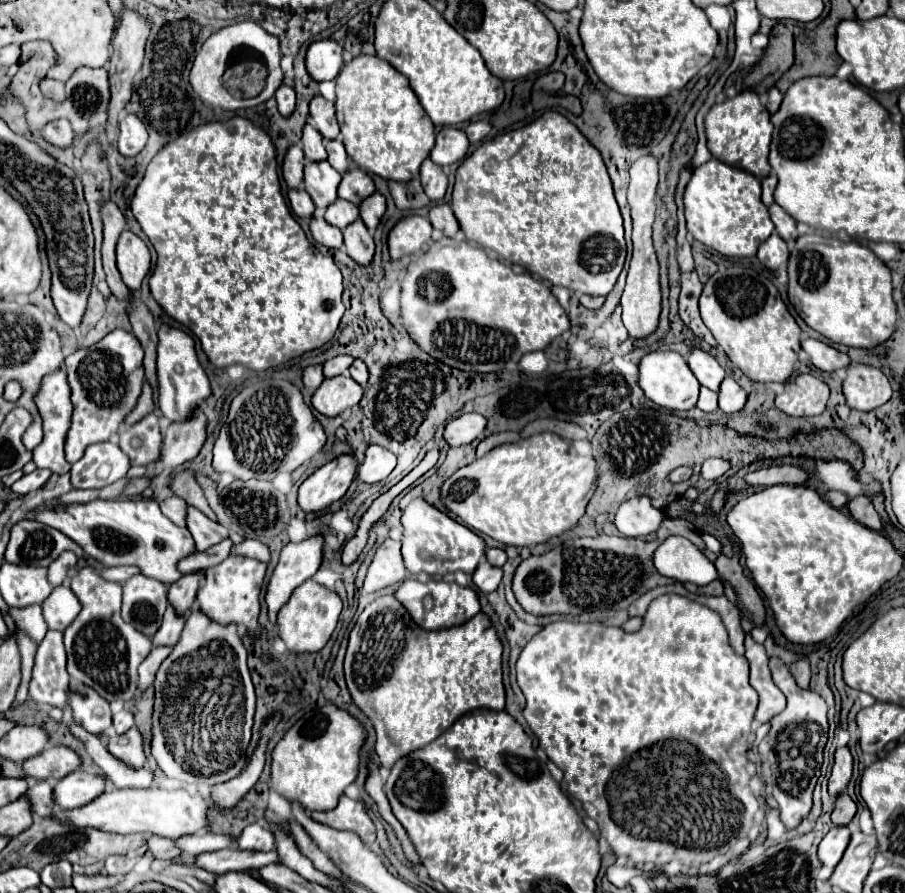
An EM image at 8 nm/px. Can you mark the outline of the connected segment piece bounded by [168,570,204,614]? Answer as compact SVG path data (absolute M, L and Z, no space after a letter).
M192 572L192 574L184 574L178 582L174 582L168 590L168 600L170 604L176 608L178 614L184 614L190 610L192 602L196 600L196 592L200 586L200 580L204 578L204 572Z

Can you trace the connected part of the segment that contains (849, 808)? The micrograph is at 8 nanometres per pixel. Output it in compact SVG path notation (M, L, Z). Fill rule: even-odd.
M842 794L840 798L836 798L836 806L832 812L832 824L834 826L848 826L850 820L856 814L856 804L852 802L852 798L848 794Z

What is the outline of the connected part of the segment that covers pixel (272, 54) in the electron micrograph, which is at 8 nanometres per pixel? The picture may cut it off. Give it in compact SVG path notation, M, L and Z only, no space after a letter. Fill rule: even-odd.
M238 22L238 24L232 24L232 26L226 26L226 28L218 30L216 34L212 34L212 38L208 38L208 42L204 42L202 50L196 54L196 60L194 60L194 66L192 66L192 72L190 72L190 84L196 90L196 94L202 98L202 102L208 102L208 104L224 108L224 110L238 110L238 108L258 106L258 104L270 100L276 94L276 90L284 84L284 72L280 68L280 58L282 56L280 56L280 46L278 46L276 36L268 34L256 22ZM248 52L254 52L254 58L262 60L268 68L266 88L260 92L260 96L256 96L252 100L234 98L222 88L222 74L230 66L232 58L236 58L240 54L248 54Z

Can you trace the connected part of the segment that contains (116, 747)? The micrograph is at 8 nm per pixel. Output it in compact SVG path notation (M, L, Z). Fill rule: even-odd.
M134 726L132 730L128 730L126 734L114 734L110 732L110 742L108 742L108 750L122 762L140 768L146 762L146 754L144 754L144 736L142 732Z

